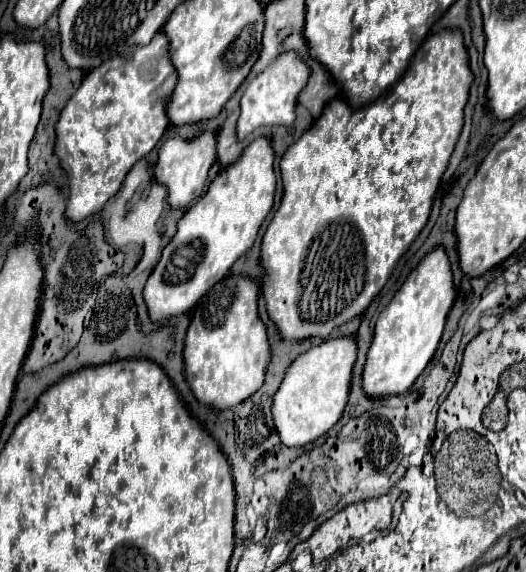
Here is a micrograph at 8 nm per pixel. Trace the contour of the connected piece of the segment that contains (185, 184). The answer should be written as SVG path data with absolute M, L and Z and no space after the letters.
M202 130L190 140L180 136L164 140L158 150L156 162L156 180L168 188L168 204L172 210L184 208L202 196L202 188L206 184L206 176L210 166L216 162L216 132Z

